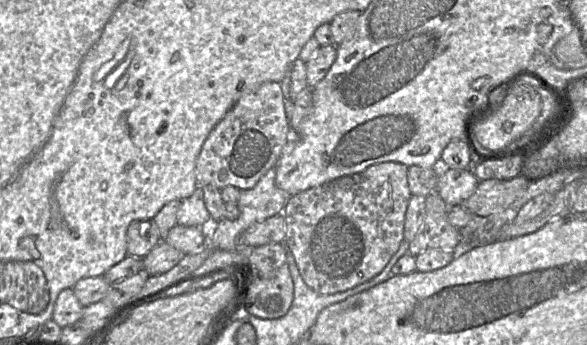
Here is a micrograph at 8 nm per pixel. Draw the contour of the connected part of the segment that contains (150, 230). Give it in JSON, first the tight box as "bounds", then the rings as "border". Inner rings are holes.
{"bounds":[127,220,159,258],"border":[[[151,220],[133,221],[127,229],[127,253],[129,256],[144,258],[159,242],[159,229]]]}

